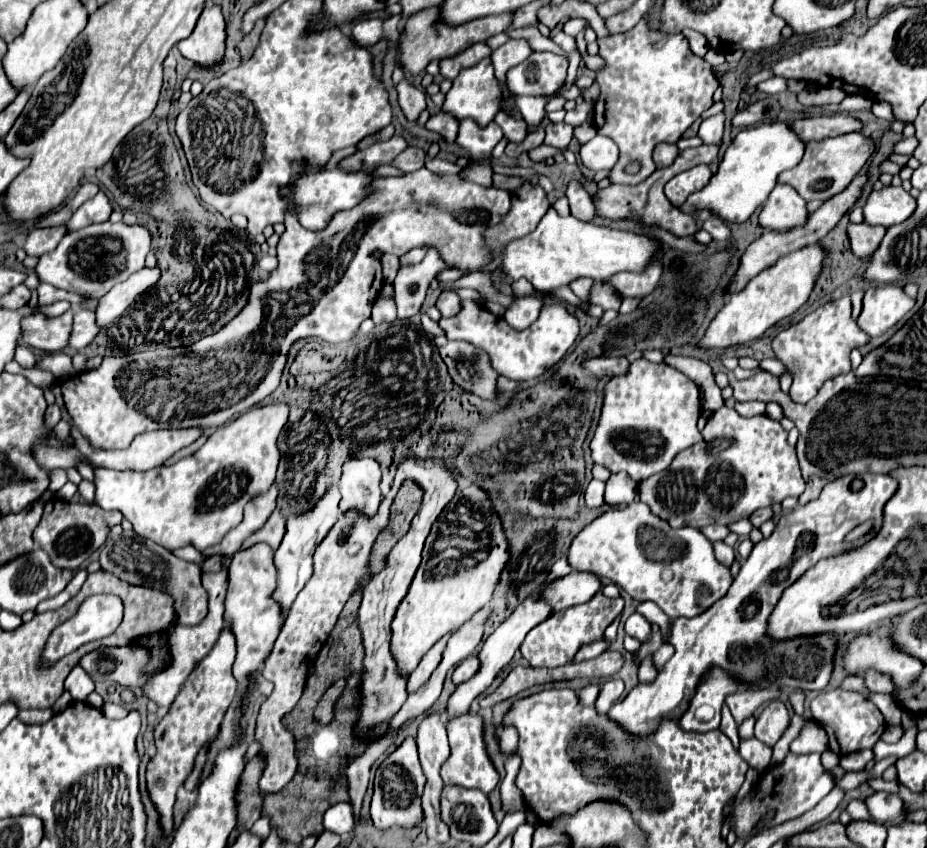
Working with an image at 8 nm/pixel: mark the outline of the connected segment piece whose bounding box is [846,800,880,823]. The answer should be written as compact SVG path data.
M853 800L851 801L846 811L851 815L854 820L866 820L866 821L874 821L874 823L880 823L876 821L868 812L865 803L861 800Z

